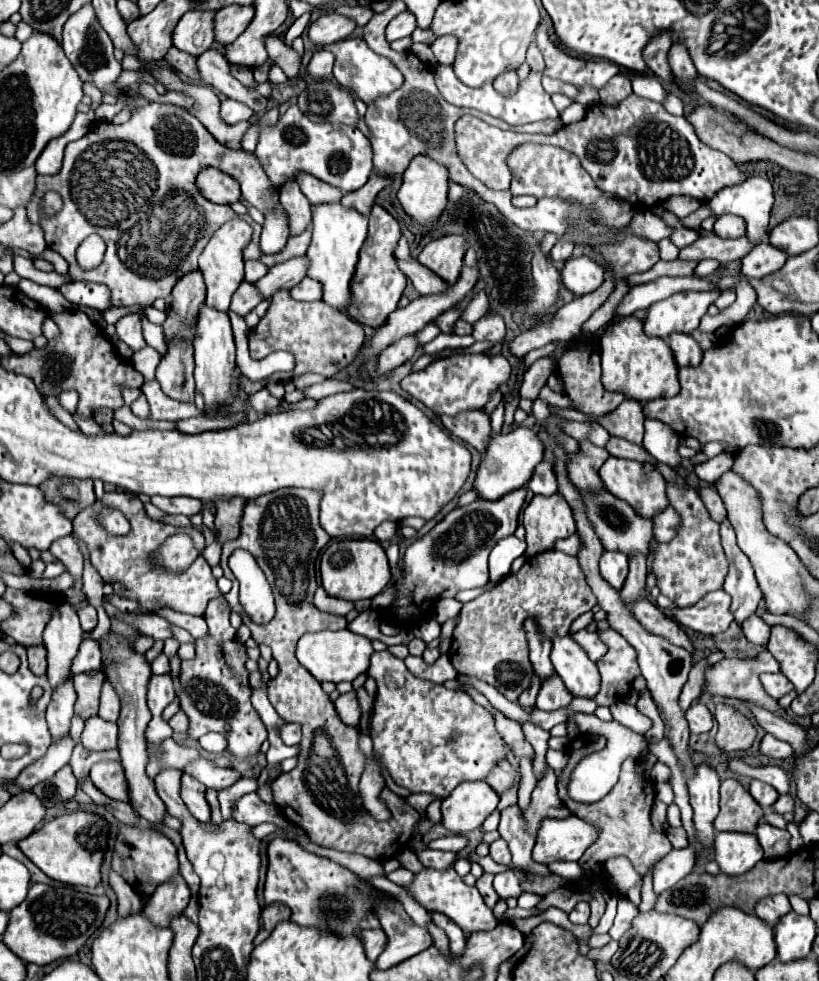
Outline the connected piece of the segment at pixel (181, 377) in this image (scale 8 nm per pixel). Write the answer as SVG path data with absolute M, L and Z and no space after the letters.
M174 337L168 353L164 355L162 363L156 369L156 381L162 385L162 391L176 401L182 403L194 403L194 379L192 379L192 371L194 371L194 353L192 353L192 345L184 343L180 339Z

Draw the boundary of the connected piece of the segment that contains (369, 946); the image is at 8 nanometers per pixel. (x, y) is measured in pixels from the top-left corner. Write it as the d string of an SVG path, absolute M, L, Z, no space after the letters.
M378 929L378 931L360 931L360 933L358 933L358 939L362 939L366 957L374 963L376 957L382 953L384 945L386 945L386 935L384 935L384 931L382 931L382 929Z

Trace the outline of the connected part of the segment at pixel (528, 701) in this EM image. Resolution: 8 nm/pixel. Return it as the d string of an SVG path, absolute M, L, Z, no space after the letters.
M534 677L534 679L532 679L532 685L530 685L530 691L526 691L524 695L520 695L520 699L518 699L520 707L524 707L524 709L532 709L532 707L536 705L538 689L540 689L540 685L538 685L538 679Z

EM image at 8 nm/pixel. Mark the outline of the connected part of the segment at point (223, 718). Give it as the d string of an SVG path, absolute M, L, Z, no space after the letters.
M220 595L208 605L204 619L208 623L208 637L196 641L196 659L182 661L182 693L180 707L190 719L188 737L200 739L202 735L216 731L228 741L228 751L236 759L254 757L260 753L260 745L266 741L268 731L260 715L250 705L248 671L244 667L244 645L236 641L236 629L230 625L230 607Z

